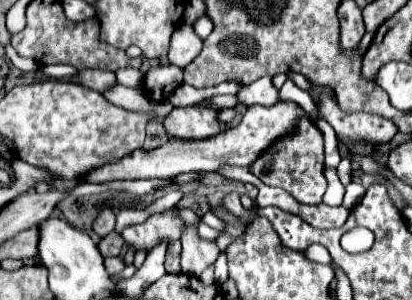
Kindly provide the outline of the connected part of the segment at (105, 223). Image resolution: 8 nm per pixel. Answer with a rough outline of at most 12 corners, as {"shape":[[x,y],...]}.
{"shape":[[103,210],[93,230],[103,238],[113,232],[115,214]]}

